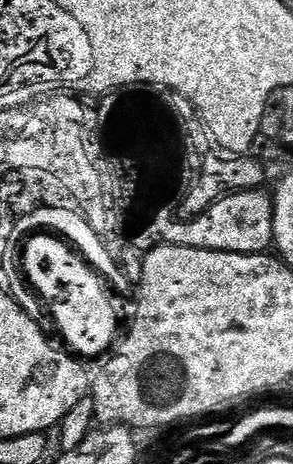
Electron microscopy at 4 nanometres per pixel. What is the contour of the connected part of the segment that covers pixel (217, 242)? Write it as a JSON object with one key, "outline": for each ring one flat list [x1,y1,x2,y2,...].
{"outline":[[229,192,193,220,165,223,161,240,168,245,211,249,221,253,266,253,274,245,274,202,271,194,264,192]]}

